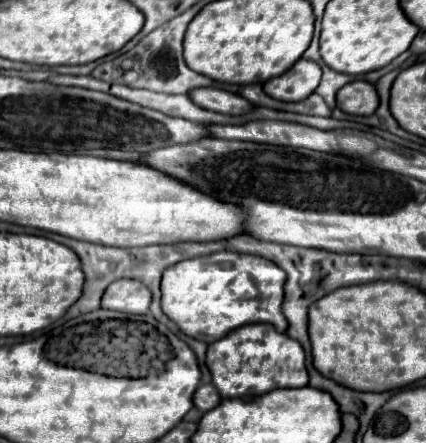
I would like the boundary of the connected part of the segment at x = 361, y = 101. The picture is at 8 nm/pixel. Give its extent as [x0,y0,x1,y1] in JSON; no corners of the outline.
[338,80,378,116]

